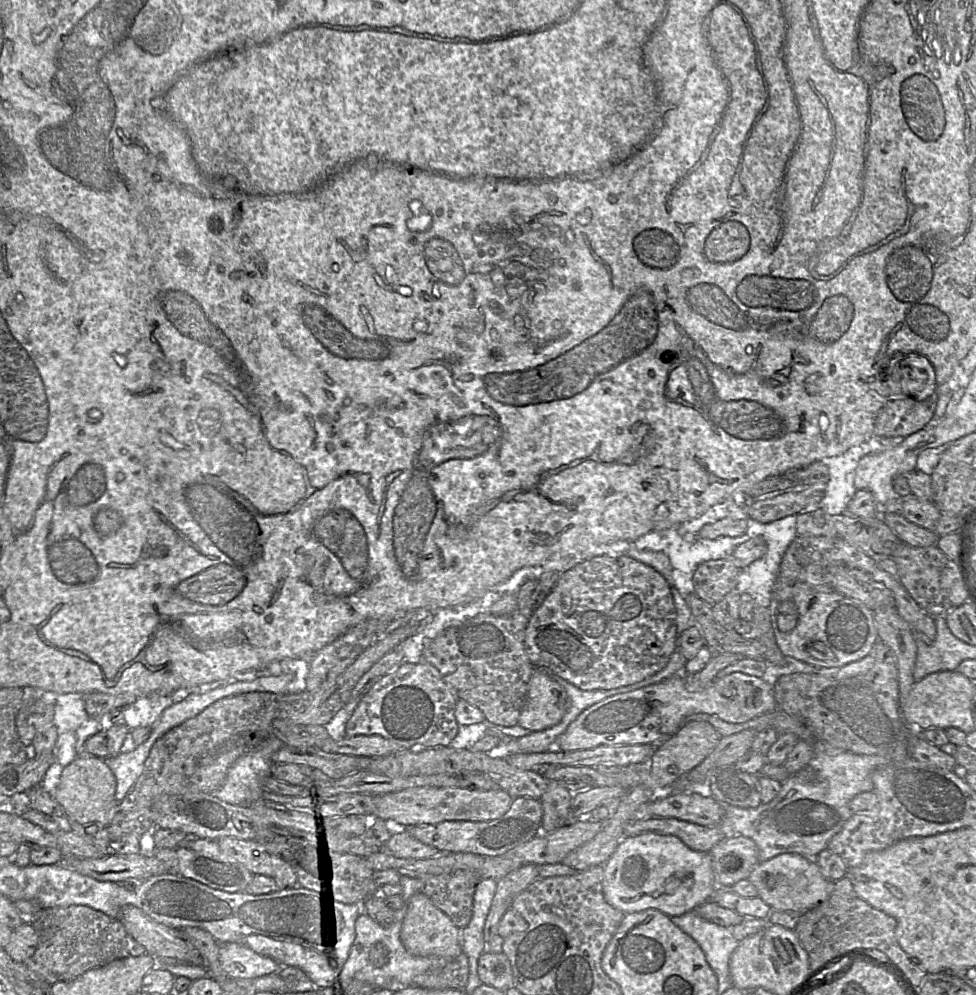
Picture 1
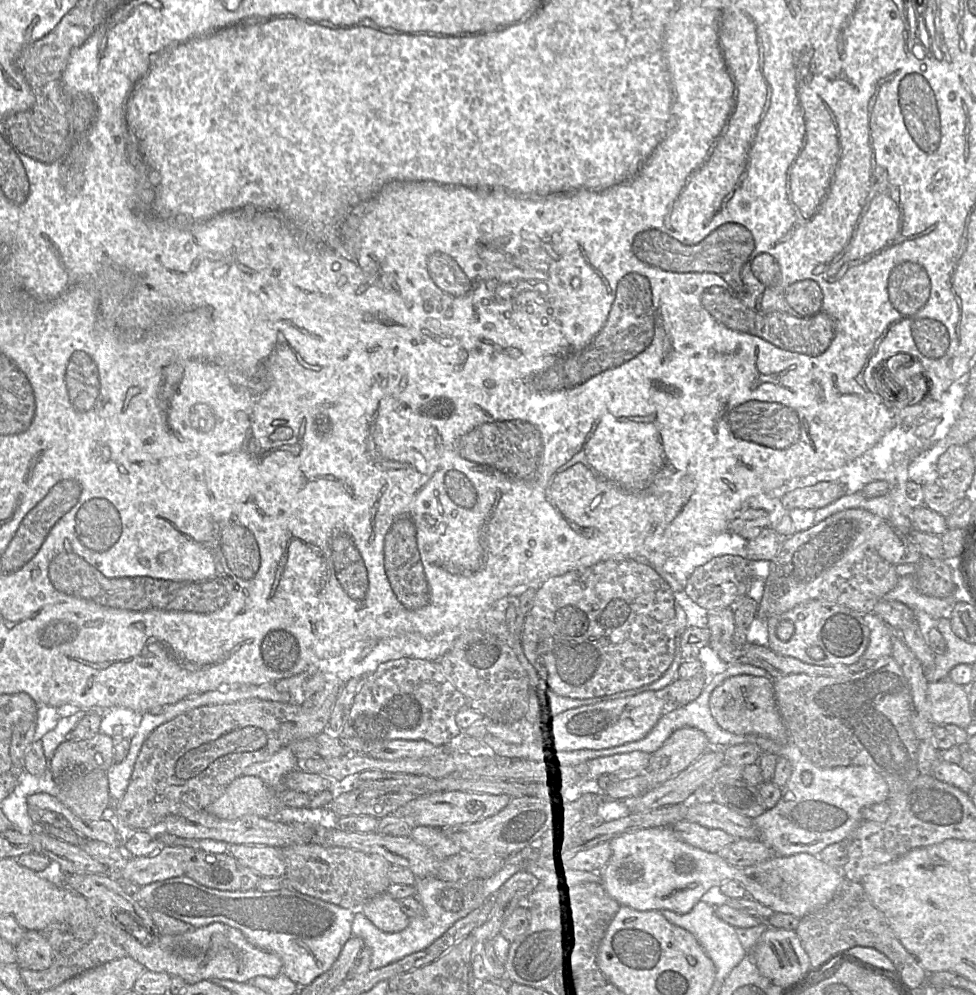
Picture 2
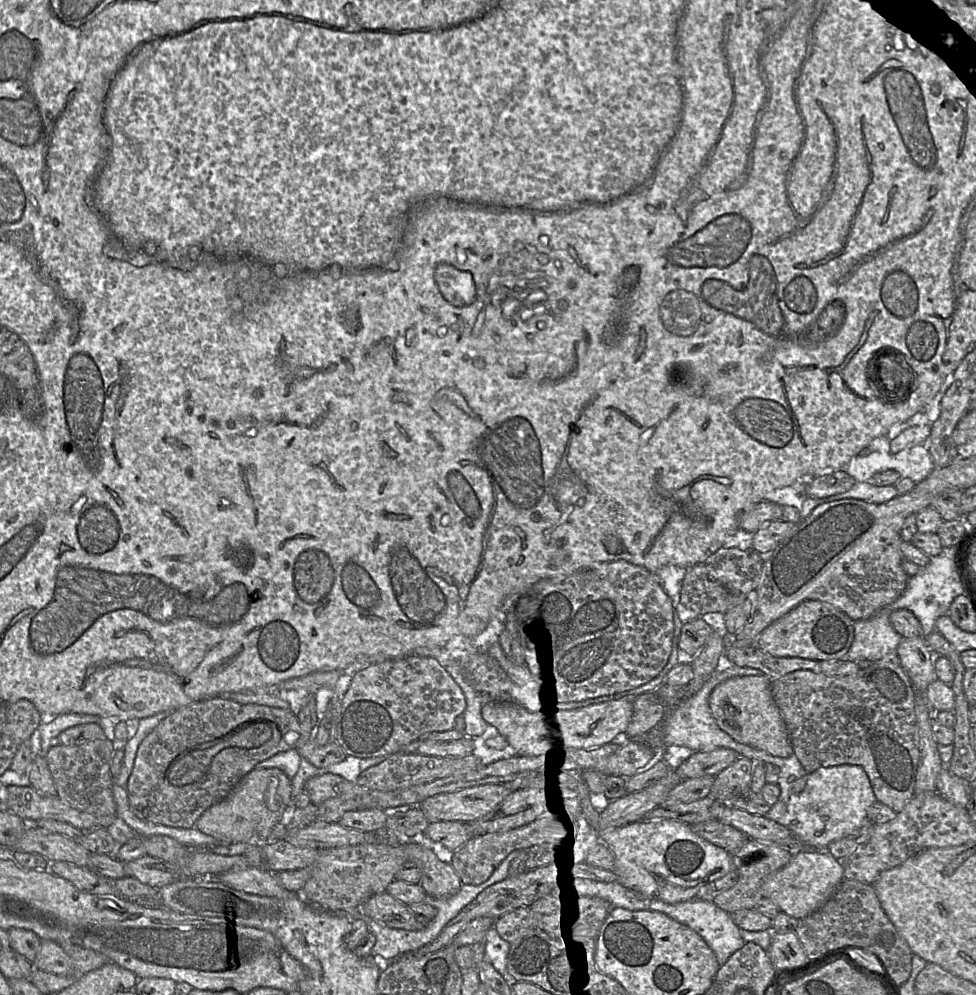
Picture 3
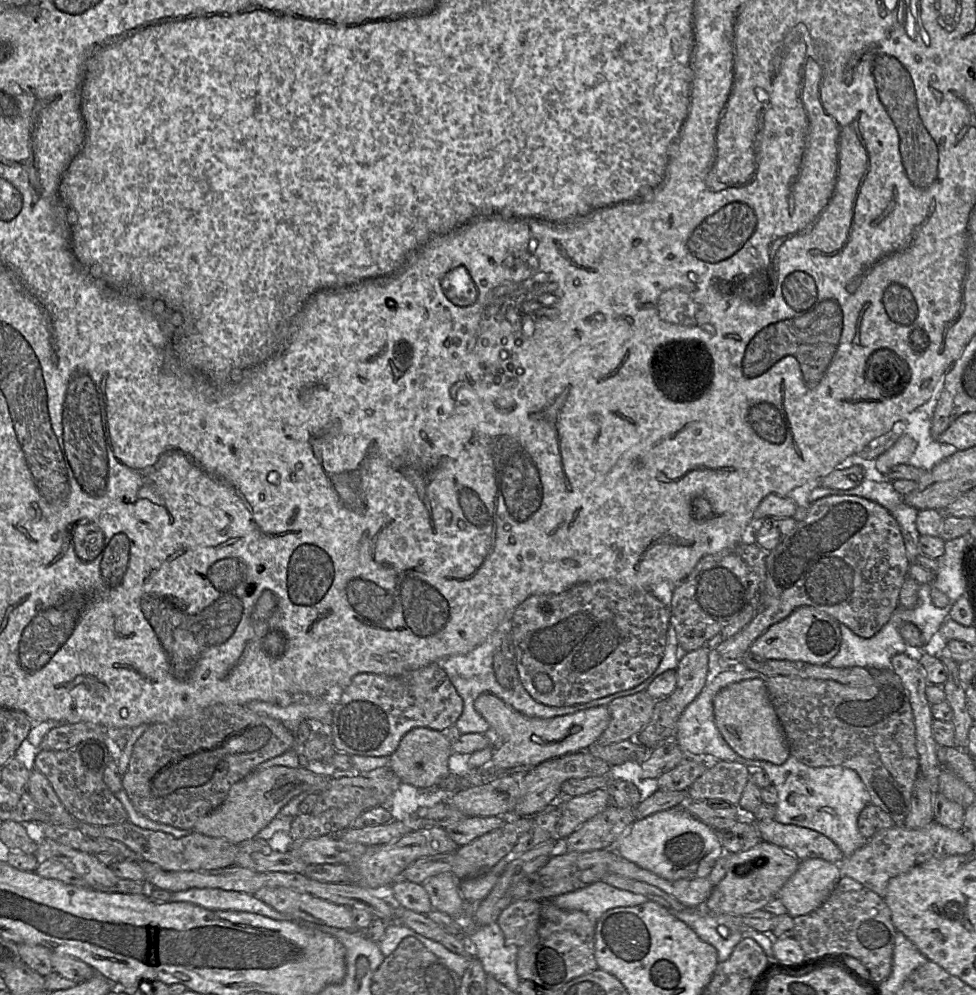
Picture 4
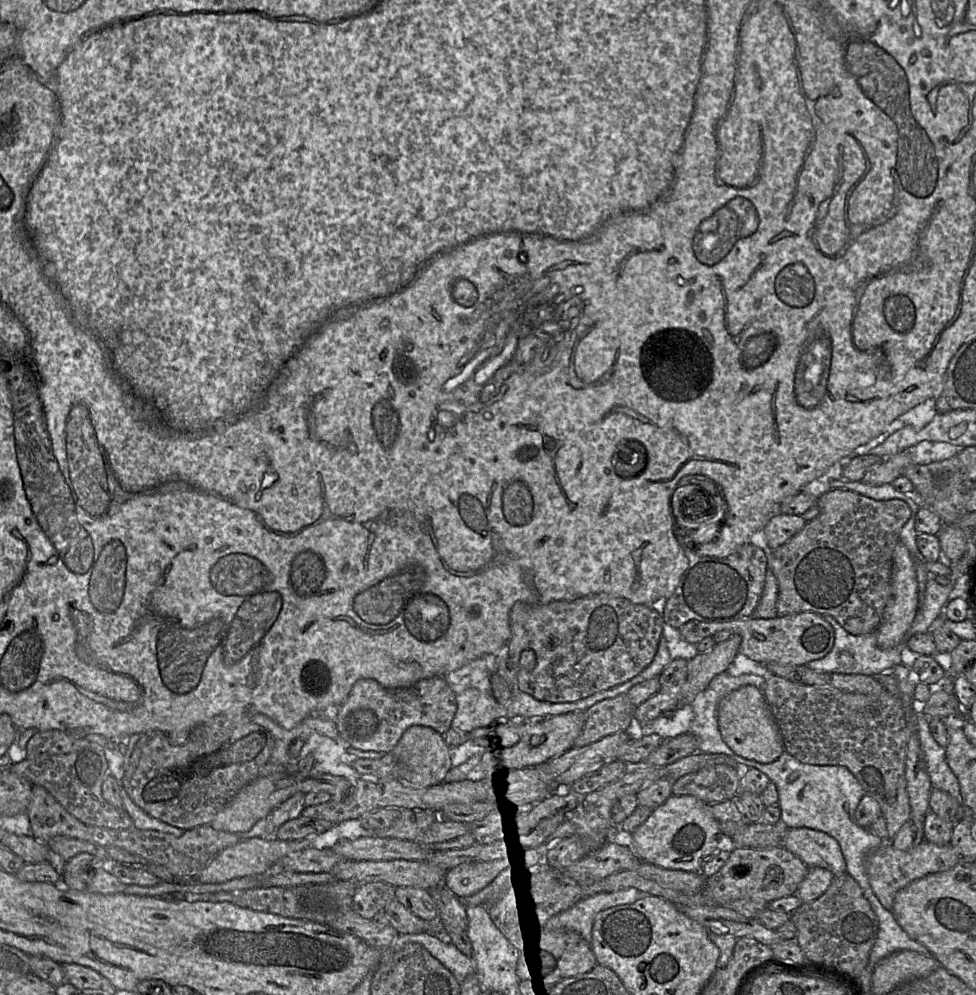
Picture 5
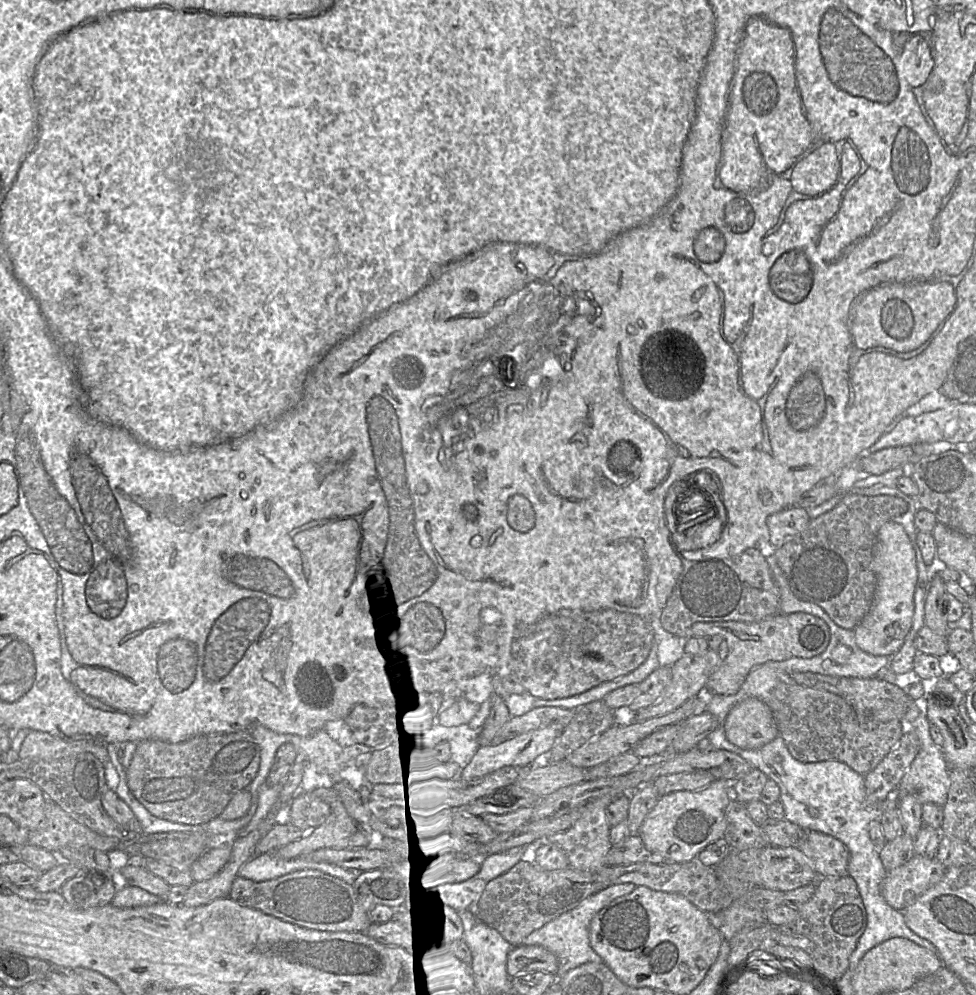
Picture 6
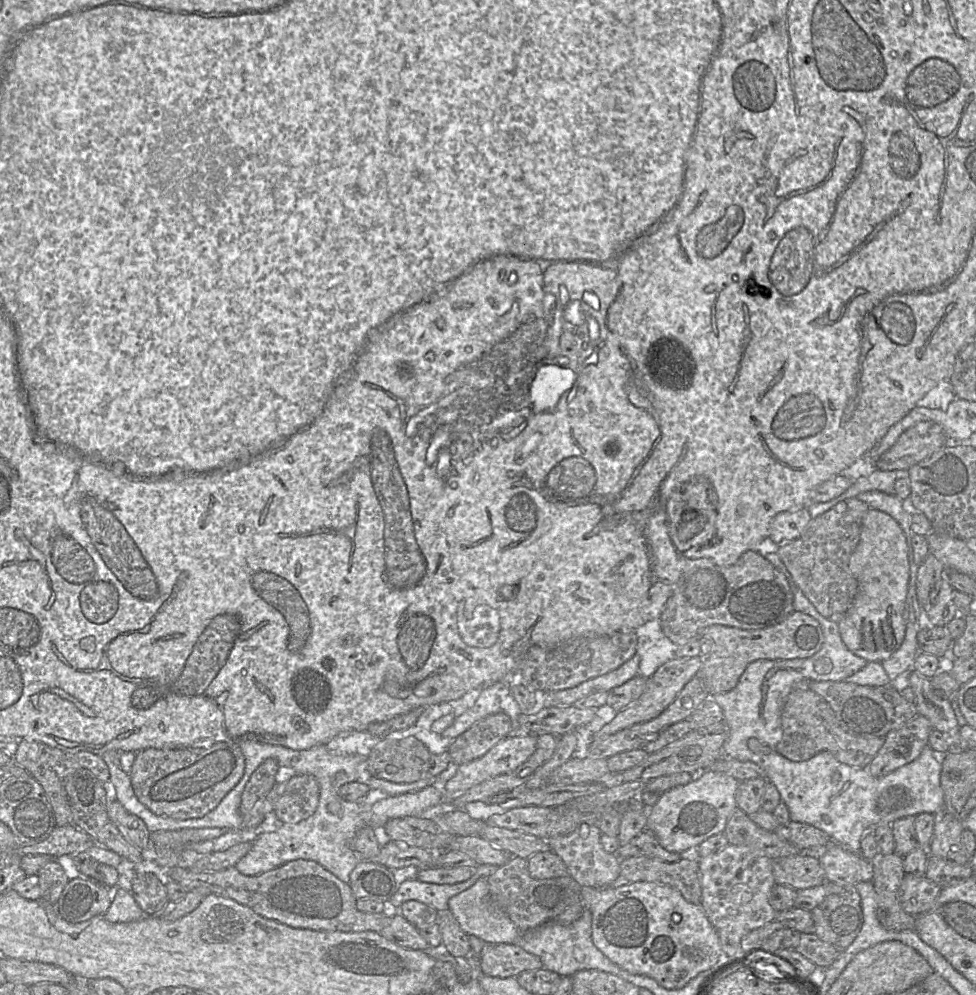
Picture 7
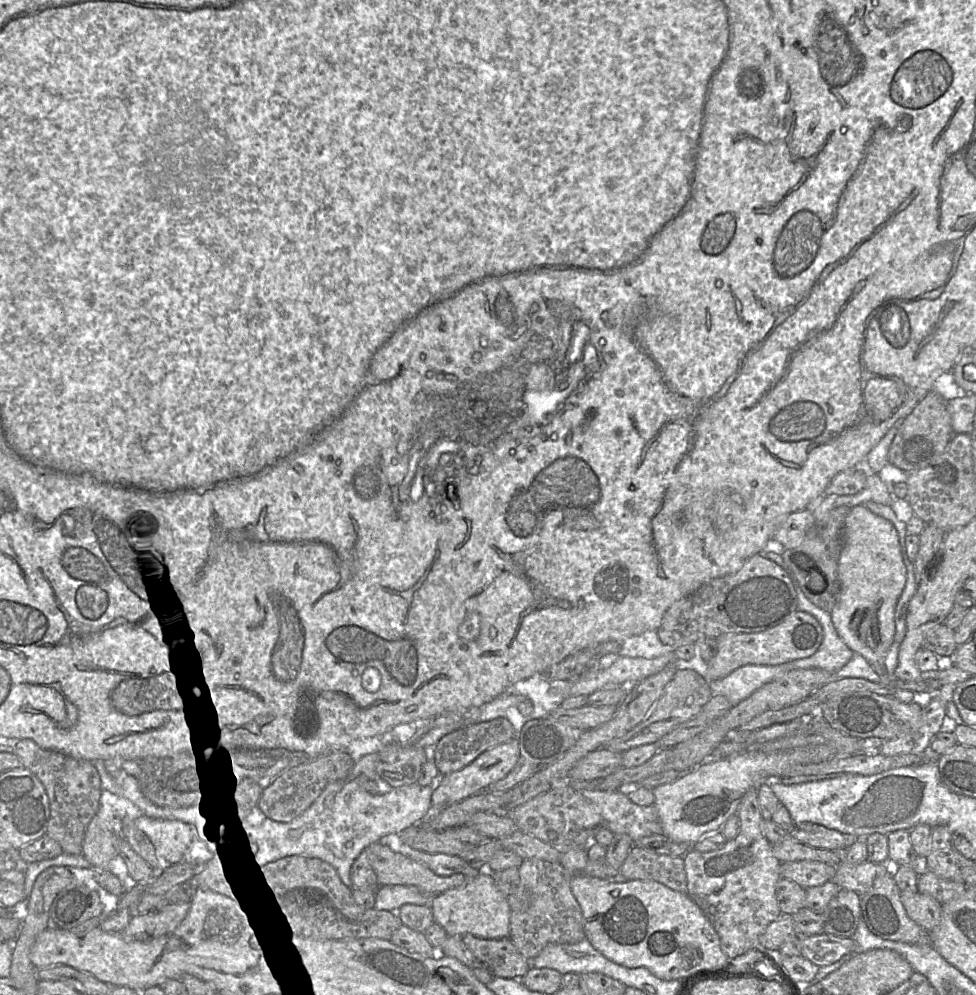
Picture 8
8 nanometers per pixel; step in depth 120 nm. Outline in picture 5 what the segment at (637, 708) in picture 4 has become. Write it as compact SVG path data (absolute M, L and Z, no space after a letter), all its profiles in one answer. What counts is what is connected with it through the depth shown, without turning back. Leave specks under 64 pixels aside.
M626 695L597 702L584 711L585 724L573 747L584 747L605 736L627 731L635 708Z

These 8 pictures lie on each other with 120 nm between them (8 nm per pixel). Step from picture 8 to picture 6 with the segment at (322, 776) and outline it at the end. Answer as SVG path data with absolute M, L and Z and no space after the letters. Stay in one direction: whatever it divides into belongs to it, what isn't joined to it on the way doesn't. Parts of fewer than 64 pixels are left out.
M312 792L302 793L290 803L290 823L300 829L310 830L319 827L330 814L330 805Z

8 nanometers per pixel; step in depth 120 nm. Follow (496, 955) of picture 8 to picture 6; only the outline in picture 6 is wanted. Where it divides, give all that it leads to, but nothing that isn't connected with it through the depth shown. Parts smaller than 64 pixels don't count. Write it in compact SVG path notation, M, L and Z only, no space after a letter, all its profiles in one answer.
M540 945L515 946L507 957L507 973L510 978L524 972L545 972L556 975L556 956Z

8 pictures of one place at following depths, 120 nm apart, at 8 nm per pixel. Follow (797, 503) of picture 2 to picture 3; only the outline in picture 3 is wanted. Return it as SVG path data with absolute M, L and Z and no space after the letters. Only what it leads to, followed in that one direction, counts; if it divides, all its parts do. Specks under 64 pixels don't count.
M845 469L827 472L807 482L806 495L813 498L826 498L850 490L856 480Z

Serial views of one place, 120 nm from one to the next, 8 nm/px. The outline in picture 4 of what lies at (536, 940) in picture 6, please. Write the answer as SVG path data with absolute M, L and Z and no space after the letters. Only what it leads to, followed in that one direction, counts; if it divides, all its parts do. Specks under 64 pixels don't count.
M597 881L582 889L564 893L551 899L556 907L582 911L594 921L597 921L610 909L636 906L647 900L641 894L610 886L603 881Z

